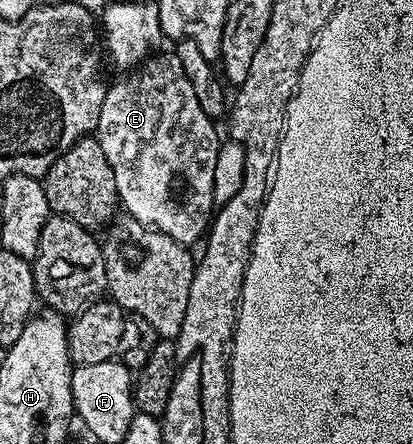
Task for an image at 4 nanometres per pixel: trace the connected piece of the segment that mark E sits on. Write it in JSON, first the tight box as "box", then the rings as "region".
{"box":[97,52,221,247],"region":[[[160,52],[152,55],[138,66],[134,71],[128,72],[124,81],[119,81],[116,85],[112,84],[105,95],[105,103],[101,107],[99,116],[99,127],[97,136],[101,151],[105,151],[105,159],[109,159],[109,167],[113,167],[113,175],[117,179],[117,191],[122,208],[127,208],[126,212],[135,217],[142,225],[150,226],[152,229],[159,230],[177,243],[186,247],[193,246],[195,240],[202,238],[206,234],[213,216],[214,201],[214,168],[217,164],[218,151],[220,149],[221,137],[215,134],[216,122],[211,120],[209,115],[201,111],[201,106],[194,94],[193,83],[187,77],[182,65],[175,57],[174,52]]]}

